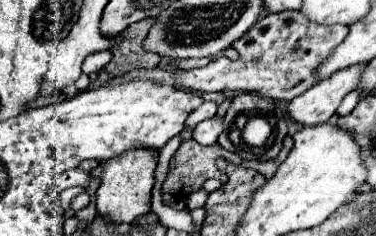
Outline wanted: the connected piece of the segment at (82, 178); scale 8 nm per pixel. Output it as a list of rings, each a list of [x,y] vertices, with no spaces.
[[[70,170],[70,172],[66,172],[66,174],[62,174],[62,176],[58,176],[56,178],[56,184],[58,184],[58,188],[70,188],[70,186],[82,186],[82,188],[88,188],[90,186],[90,174],[88,172],[84,172],[84,170]]]

